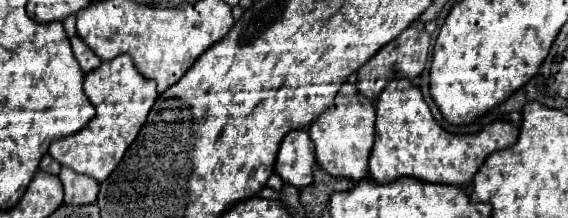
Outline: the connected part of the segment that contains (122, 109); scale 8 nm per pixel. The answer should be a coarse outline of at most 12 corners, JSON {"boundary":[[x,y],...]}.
{"boundary":[[120,54],[86,74],[96,116],[52,142],[62,166],[104,182],[158,98]]}

